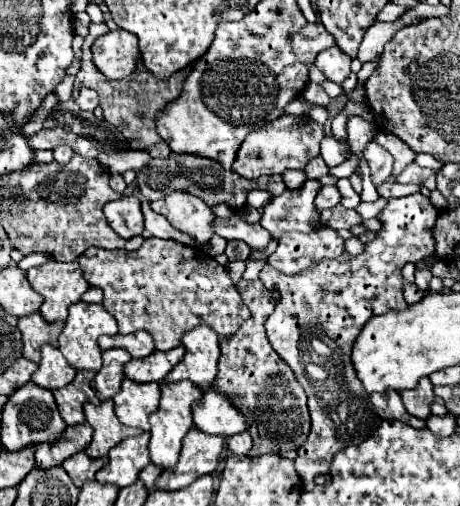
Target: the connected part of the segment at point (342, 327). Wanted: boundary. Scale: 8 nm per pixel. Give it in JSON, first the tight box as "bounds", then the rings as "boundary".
{"bounds":[259,193,437,483],"boundary":[[[413,193],[399,199],[389,199],[385,209],[377,215],[381,221],[381,231],[373,241],[365,243],[365,249],[361,255],[353,257],[349,253],[343,253],[341,257],[335,257],[333,261],[321,261],[321,265],[313,265],[313,269],[305,269],[305,273],[297,275],[285,275],[275,271],[273,267],[265,265],[259,279],[269,291],[275,291],[281,295],[275,311],[269,315],[265,327],[267,327],[267,339],[271,347],[283,357],[289,367],[293,369],[297,381],[303,385],[307,399],[309,399],[309,413],[311,413],[311,433],[305,441],[305,445],[299,447],[295,469],[303,483],[313,483],[317,475],[329,475],[331,459],[337,451],[345,449],[347,445],[357,445],[373,435],[373,431],[381,425],[385,419],[401,419],[403,423],[409,423],[411,427],[423,429],[425,421],[413,417],[401,403],[399,393],[365,393],[361,389],[361,381],[357,381],[357,373],[351,363],[351,349],[355,339],[359,337],[363,325],[377,315],[383,315],[391,309],[405,309],[407,303],[403,299],[403,277],[401,269],[405,263],[417,263],[423,257],[435,253],[435,237],[433,237],[433,225],[437,219],[437,209],[431,205],[427,197],[421,193]]]}

